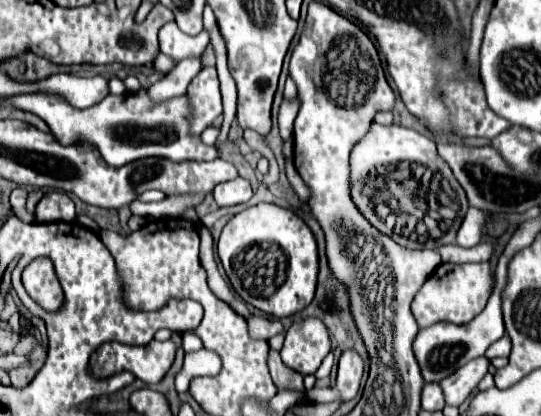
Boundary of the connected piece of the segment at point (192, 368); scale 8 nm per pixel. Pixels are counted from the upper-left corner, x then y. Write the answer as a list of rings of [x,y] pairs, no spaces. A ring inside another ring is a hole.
[[[208,349],[186,353],[184,367],[176,375],[176,391],[188,391],[192,377],[196,375],[216,375],[220,371],[220,357]]]

